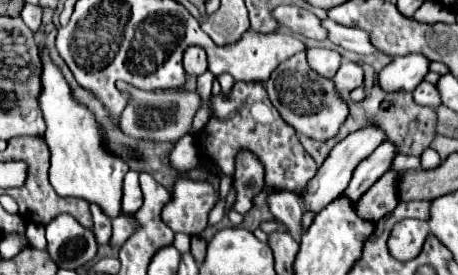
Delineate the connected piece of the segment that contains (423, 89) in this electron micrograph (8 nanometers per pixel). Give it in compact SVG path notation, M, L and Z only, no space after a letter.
M423 81L415 91L413 91L413 97L419 105L427 105L427 107L439 107L441 105L441 97L439 97L439 91L435 85Z

